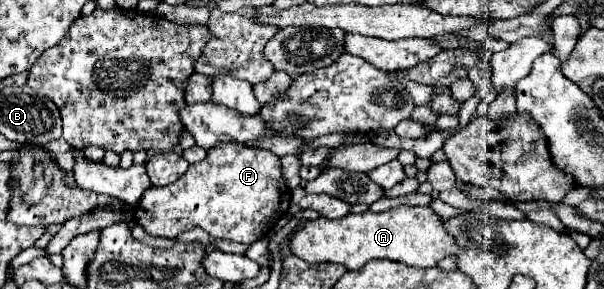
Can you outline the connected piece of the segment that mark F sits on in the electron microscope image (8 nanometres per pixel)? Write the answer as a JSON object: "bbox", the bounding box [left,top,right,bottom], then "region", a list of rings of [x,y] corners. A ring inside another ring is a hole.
{"bbox":[133,143,291,245],"region":[[[219,143],[217,147],[209,149],[207,157],[199,163],[193,163],[183,177],[177,181],[163,185],[163,187],[149,187],[141,203],[135,205],[133,219],[139,223],[149,235],[153,237],[177,237],[193,227],[201,227],[209,235],[217,239],[229,239],[243,245],[251,245],[253,241],[265,237],[267,225],[271,225],[275,219],[287,213],[291,201],[289,187],[285,185],[285,179],[281,177],[281,161],[271,151],[265,149],[253,149],[243,147],[241,143]]]}

